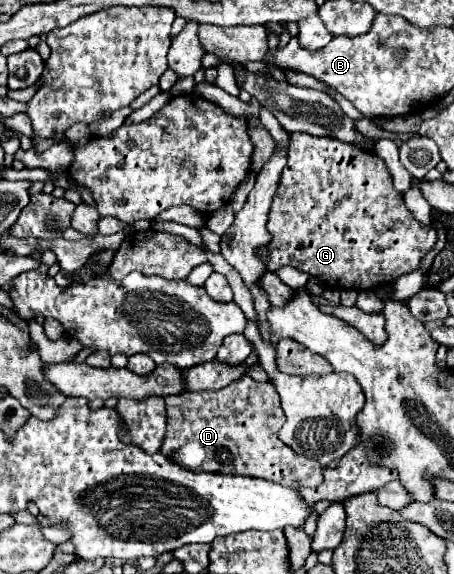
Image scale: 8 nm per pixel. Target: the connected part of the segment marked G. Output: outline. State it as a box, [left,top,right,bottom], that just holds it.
[267,132,437,290]

